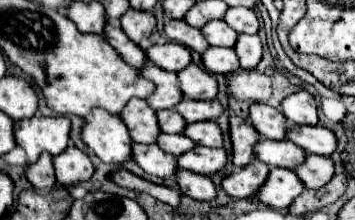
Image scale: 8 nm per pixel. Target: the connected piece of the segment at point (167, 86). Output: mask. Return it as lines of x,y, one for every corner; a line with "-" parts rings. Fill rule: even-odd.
146,61
146,65
140,69
140,75
150,79
156,85
154,93
146,99
146,103
154,111
158,111
158,109
172,109
178,101
182,101
180,87
178,87
178,81
176,81
174,73
168,73
168,71
152,65
150,61

